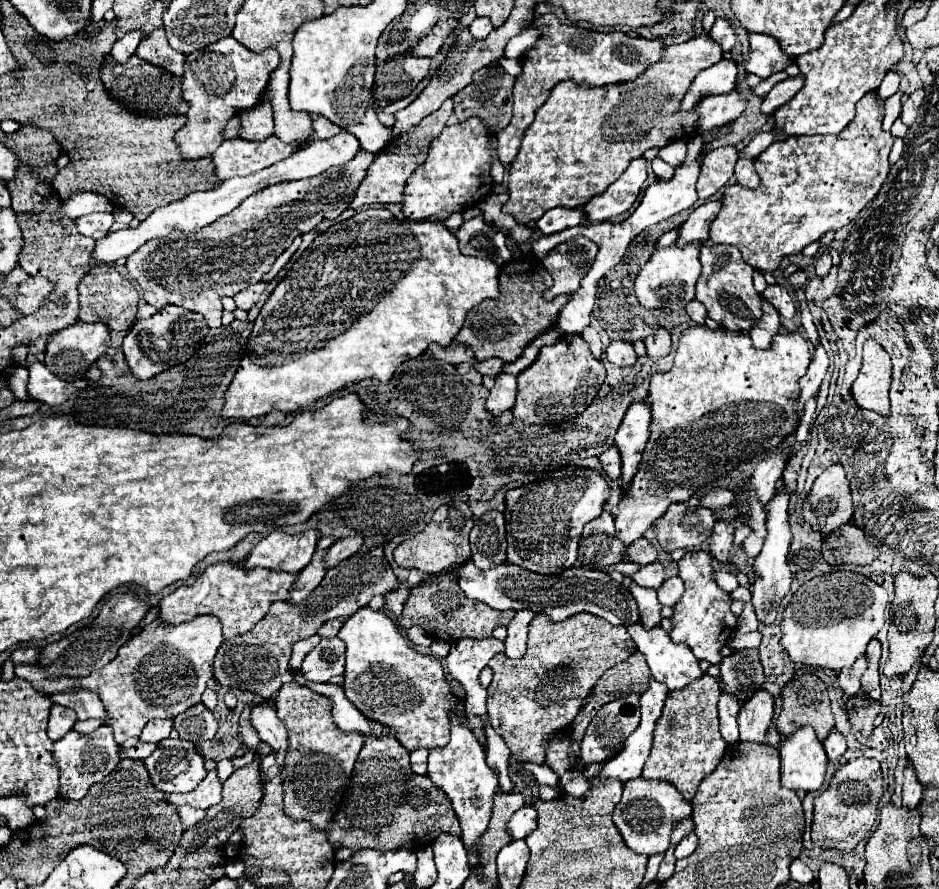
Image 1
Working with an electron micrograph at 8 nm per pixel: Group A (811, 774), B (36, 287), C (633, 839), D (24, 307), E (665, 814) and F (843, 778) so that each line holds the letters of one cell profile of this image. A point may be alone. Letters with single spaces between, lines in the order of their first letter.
A
B D
C E
F

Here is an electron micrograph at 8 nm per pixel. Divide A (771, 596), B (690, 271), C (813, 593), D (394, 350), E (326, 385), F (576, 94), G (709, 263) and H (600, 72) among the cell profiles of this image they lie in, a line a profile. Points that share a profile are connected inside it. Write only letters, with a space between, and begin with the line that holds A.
A
B
C
D E
F
G
H

